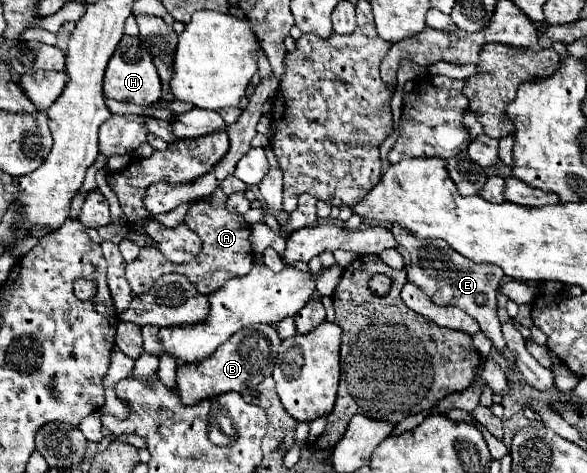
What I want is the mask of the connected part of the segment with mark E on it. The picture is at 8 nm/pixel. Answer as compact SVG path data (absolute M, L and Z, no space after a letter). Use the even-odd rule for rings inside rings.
M393 225L391 233L399 241L401 247L405 247L411 253L411 269L407 271L407 279L413 281L417 287L421 287L437 305L451 305L463 309L467 315L477 319L481 325L481 331L493 341L497 351L505 351L505 341L501 335L501 323L497 317L497 289L501 287L503 269L497 265L475 265L473 261L467 261L467 257L459 257L453 249L447 249L445 241L435 239L417 239L411 237L405 229L399 229L399 225Z

